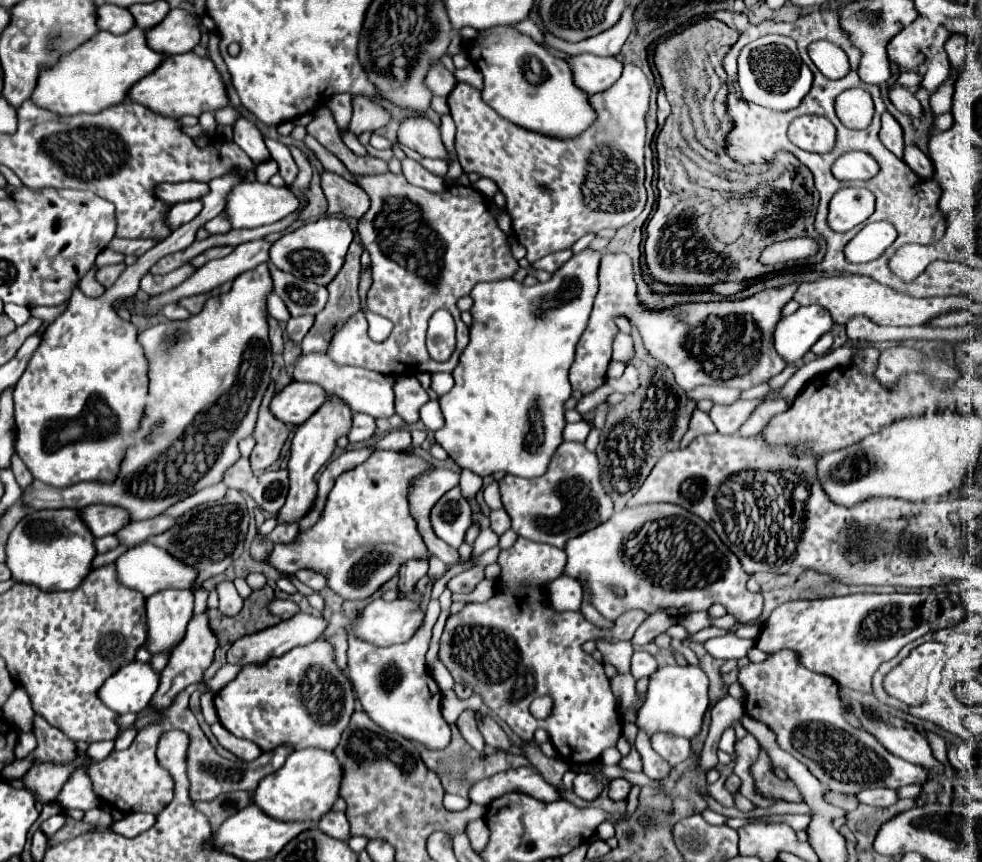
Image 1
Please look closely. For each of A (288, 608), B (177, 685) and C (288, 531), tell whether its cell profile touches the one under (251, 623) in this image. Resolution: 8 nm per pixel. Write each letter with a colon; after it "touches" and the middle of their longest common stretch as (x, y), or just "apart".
A: touches (271, 611)
B: touches (211, 629)
C: apart

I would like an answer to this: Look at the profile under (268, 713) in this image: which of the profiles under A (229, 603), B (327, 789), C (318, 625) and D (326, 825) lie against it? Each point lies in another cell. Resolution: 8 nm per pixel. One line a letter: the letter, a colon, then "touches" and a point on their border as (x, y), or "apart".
A: apart
B: touches (314, 747)
C: touches (283, 653)
D: apart

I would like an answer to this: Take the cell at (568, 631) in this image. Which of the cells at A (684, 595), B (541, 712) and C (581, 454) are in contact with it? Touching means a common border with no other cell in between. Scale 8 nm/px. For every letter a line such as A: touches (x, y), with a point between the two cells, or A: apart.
A: touches (631, 609)
B: touches (551, 711)
C: touches (540, 542)

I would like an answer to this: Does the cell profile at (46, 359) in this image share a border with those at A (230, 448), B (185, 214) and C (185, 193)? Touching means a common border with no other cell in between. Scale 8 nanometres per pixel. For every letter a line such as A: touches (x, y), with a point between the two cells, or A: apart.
A: touches (97, 480)
B: touches (192, 219)
C: touches (208, 192)

